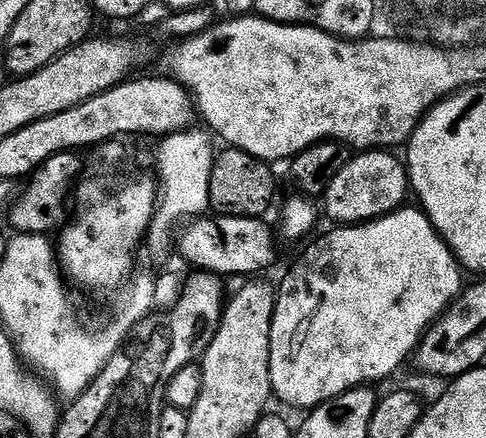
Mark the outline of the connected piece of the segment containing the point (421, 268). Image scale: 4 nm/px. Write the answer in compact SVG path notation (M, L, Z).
M402 207L386 213L375 221L366 221L344 227L333 227L326 237L321 237L301 257L301 262L290 271L281 285L281 291L276 294L276 305L273 311L273 321L270 323L270 361L269 387L274 398L277 397L285 405L294 405L297 409L312 411L318 405L337 398L351 389L368 386L369 381L381 381L389 377L405 360L414 356L415 350L421 344L421 338L430 325L461 296L462 266L453 252L450 251L444 239L438 235L429 218L420 208Z

